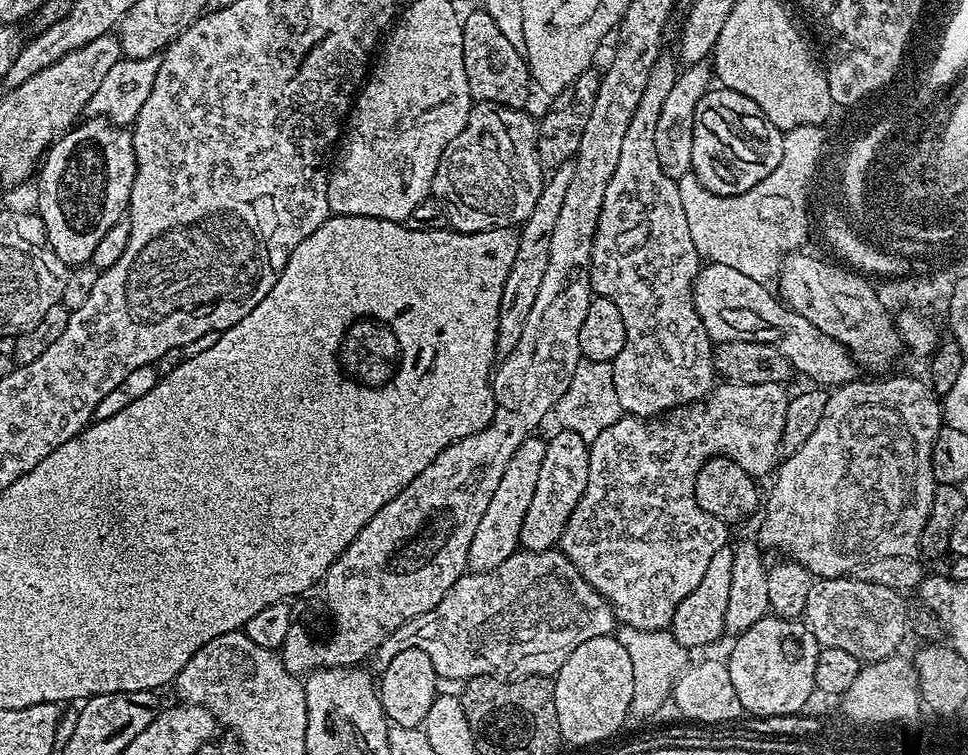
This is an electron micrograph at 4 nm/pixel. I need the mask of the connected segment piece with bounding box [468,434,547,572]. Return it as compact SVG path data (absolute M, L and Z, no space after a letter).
M530 435L518 446L490 497L486 514L482 514L478 530L474 530L474 538L470 541L468 568L472 572L494 570L494 566L502 566L502 562L506 562L506 558L510 558L520 548L522 521L526 518L526 510L530 510L530 501L534 499L534 486L538 486L538 470L542 466L547 444L543 437L538 437Z

